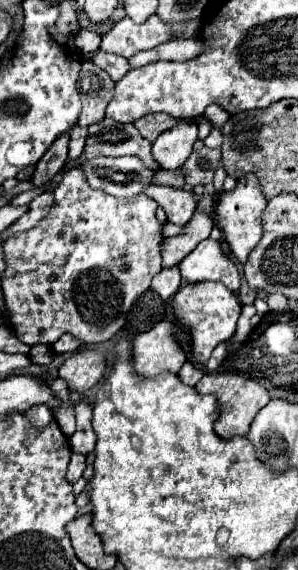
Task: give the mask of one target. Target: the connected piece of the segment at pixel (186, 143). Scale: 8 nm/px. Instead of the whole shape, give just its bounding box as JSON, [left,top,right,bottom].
[152,120,198,170]

